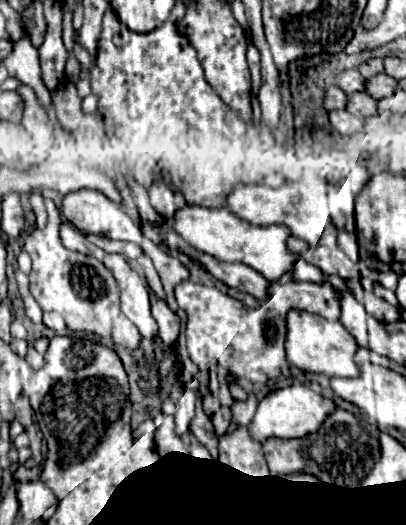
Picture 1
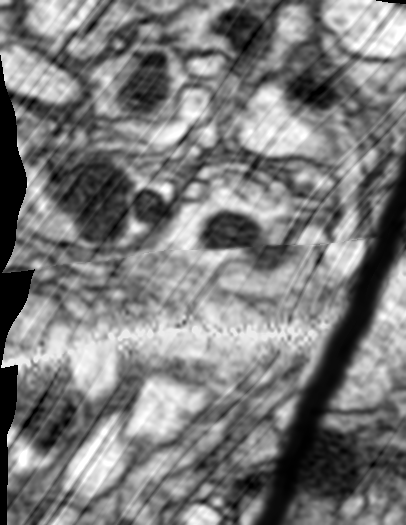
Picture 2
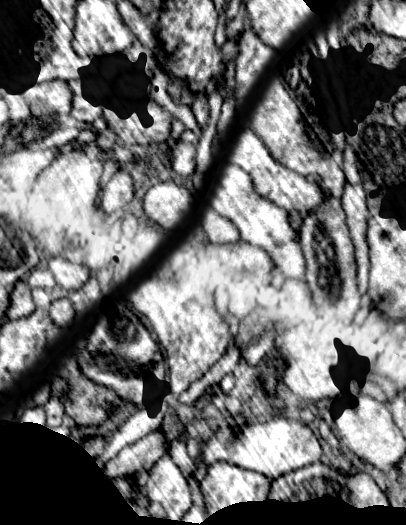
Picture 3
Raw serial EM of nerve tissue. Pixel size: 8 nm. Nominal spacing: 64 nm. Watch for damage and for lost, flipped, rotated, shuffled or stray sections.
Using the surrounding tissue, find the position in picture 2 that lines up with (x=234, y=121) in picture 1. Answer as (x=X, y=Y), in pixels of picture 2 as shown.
(x=366, y=400)

